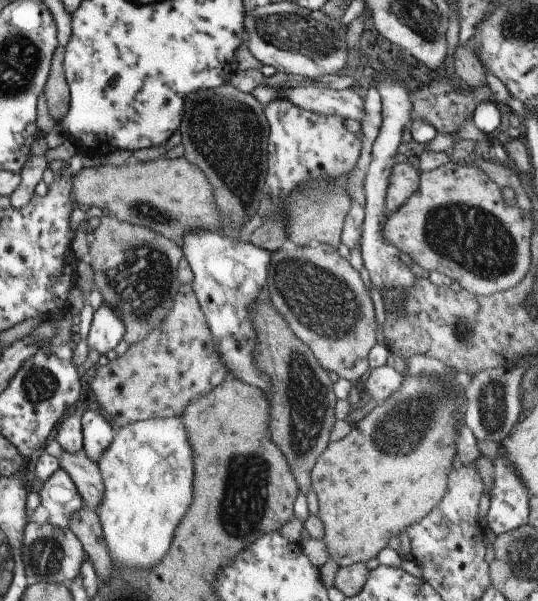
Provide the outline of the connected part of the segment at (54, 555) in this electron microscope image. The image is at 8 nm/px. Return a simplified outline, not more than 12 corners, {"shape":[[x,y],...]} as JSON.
{"shape":[[28,520],[23,563],[30,585],[68,584],[85,558],[68,527]]}

